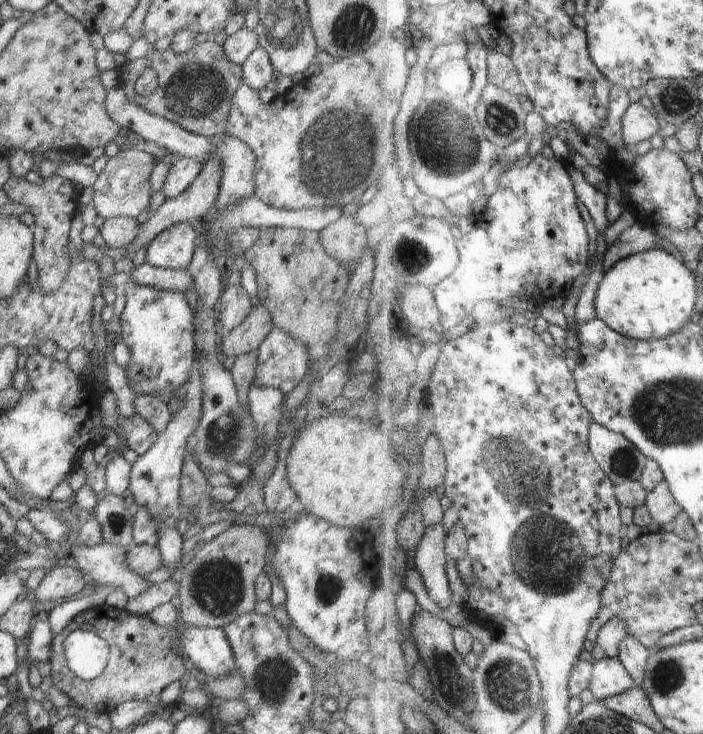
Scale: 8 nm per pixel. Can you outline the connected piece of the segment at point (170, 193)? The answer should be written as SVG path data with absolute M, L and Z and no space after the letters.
M181 158L171 163L170 172L166 176L166 184L162 188L166 199L180 196L193 182L202 170L202 165L192 158Z

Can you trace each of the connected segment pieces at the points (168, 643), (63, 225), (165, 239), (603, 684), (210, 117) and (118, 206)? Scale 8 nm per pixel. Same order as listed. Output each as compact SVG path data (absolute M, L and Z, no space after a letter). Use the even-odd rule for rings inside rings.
M107 604L84 610L76 615L59 634L56 634L51 642L49 662L53 686L64 692L78 708L86 708L89 711L107 713L120 704L133 700L160 705L160 692L171 682L176 680L180 682L187 672L184 667L185 655L182 652L174 652L174 644L178 644L184 632L186 625L182 622L176 630L172 630L168 626L154 624L146 616L133 615L125 608L115 609ZM76 629L96 633L109 646L109 659L104 672L91 681L78 678L68 668L66 662L63 642L68 634Z
M60 175L44 179L40 185L32 177L13 176L2 190L8 196L9 202L16 202L26 206L28 212L34 216L33 229L33 258L36 262L38 277L37 282L46 294L58 292L64 276L68 274L71 260L68 258L68 248L71 246L68 234L70 234L70 222L78 210L78 185Z
M190 222L174 224L148 244L145 260L160 269L187 270L197 241Z
M619 656L604 658L594 663L594 676L589 690L596 700L603 701L638 686Z
M213 39L194 44L184 54L174 54L170 47L164 51L153 49L146 57L127 60L117 74L117 84L132 104L138 104L146 112L166 118L172 124L203 137L226 133L232 97L243 83L241 65L232 62L223 47ZM145 68L152 68L158 76L158 87L149 96L142 96L134 90L134 83Z
M134 148L121 149L110 157L93 184L93 207L96 214L104 220L114 217L136 219L141 212L148 209L153 194L150 190L152 188L150 186L150 177L156 163L157 161L151 154Z

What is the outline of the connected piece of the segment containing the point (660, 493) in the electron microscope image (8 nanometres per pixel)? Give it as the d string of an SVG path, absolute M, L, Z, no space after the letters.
M664 480L656 490L649 492L647 505L655 522L660 525L674 522L683 511L683 506L676 500L667 480Z

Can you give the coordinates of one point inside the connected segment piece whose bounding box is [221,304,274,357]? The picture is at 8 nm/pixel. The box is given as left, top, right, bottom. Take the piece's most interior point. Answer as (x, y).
(248, 335)

